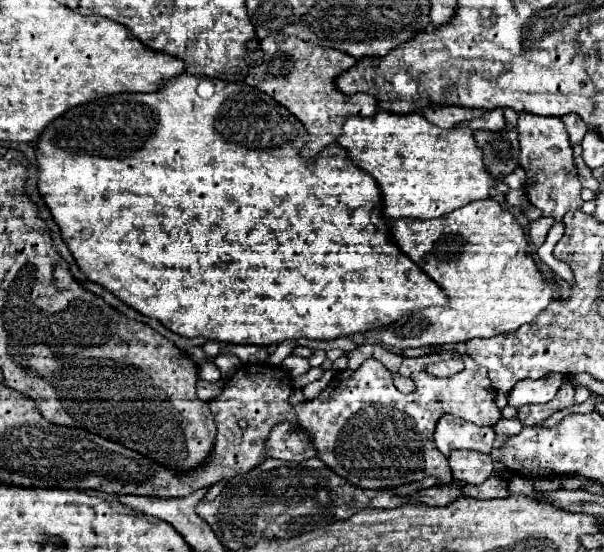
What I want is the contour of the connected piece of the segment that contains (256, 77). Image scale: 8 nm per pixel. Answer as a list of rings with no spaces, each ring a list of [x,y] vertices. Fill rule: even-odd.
[[[282,34],[266,36],[260,42],[260,48],[264,52],[264,62],[260,66],[252,66],[244,82],[266,92],[274,100],[278,100],[284,108],[288,108],[290,114],[302,120],[310,136],[306,144],[308,156],[320,152],[320,148],[328,144],[334,144],[348,116],[352,114],[374,116],[374,112],[378,110],[378,102],[374,96],[370,94],[348,96],[334,86],[334,78],[356,64],[352,56],[346,56],[344,52],[338,52],[332,48],[322,48],[304,40],[298,40],[294,36],[282,36]]]

